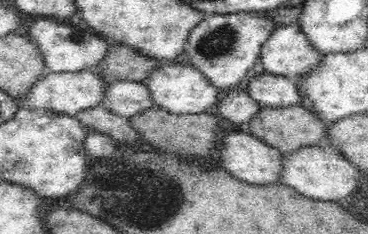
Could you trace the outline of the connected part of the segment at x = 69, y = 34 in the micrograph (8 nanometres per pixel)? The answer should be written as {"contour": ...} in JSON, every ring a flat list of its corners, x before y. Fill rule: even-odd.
{"contour":[[42,17,35,22,26,35,38,47,47,72,78,72,93,68,104,56,108,44,87,32,82,26,74,27,67,21,59,22,53,18]]}

